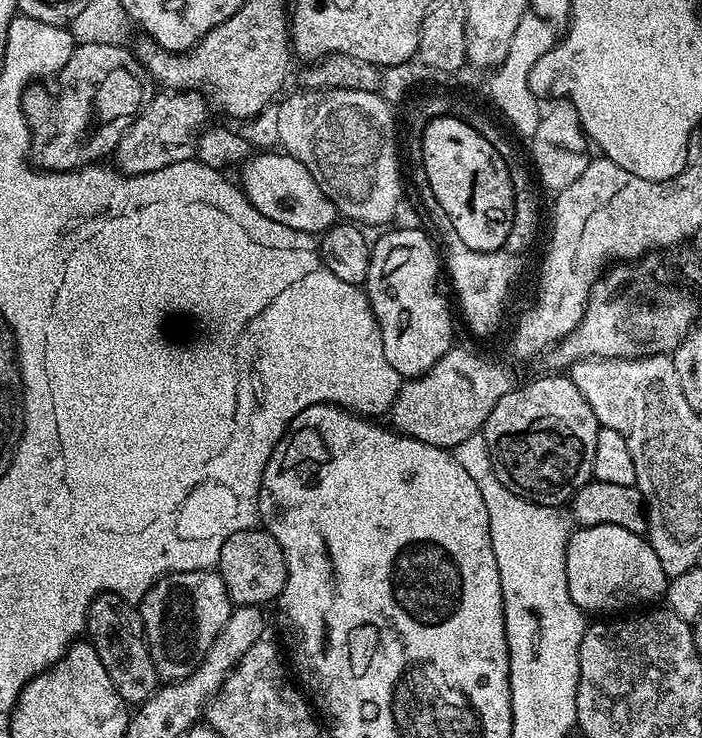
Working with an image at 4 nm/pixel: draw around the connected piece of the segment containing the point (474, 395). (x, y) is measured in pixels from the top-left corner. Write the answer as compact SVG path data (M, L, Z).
M453 346L429 372L401 383L390 409L391 427L401 436L426 442L435 448L455 450L490 418L490 410L514 387L512 372L500 364L487 364L480 356Z

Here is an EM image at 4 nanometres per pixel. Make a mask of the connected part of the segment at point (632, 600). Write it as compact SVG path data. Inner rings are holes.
M603 524L589 528L577 527L569 535L566 546L566 586L574 606L578 606L585 614L591 612L608 612L604 614L620 614L632 610L635 604L648 606L651 600L665 595L670 577L662 570L662 562L658 562L658 554L648 544L644 536L634 534L630 530L622 530L622 526Z

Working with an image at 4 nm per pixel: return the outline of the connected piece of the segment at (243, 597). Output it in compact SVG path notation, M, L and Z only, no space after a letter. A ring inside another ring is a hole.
M259 527L238 530L222 542L218 571L233 605L254 608L279 601L284 593L288 567L276 539Z

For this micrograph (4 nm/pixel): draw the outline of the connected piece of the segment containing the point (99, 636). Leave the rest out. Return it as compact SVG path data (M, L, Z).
M102 592L94 597L88 607L86 636L94 646L98 658L102 658L102 666L106 666L110 682L114 682L116 693L125 704L139 706L156 693L156 663L148 649L148 640L144 637L144 623L135 603L124 600L113 592Z

